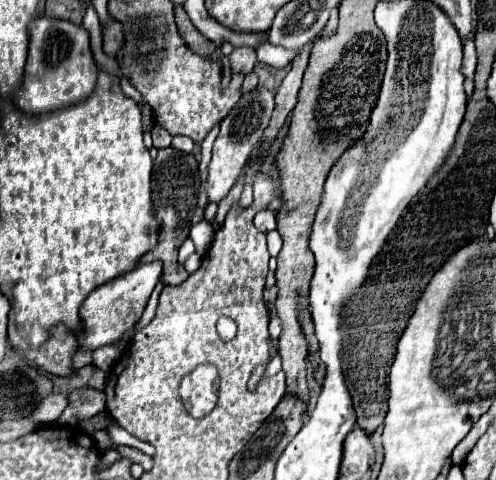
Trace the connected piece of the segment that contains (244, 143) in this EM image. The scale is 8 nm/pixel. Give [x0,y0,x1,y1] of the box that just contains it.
[206,88,276,202]

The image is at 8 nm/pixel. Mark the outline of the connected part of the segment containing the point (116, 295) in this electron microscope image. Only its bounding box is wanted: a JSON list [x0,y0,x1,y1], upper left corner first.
[78,262,162,352]

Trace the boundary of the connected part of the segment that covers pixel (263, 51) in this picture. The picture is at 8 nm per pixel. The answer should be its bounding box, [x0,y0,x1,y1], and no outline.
[258,42,300,68]

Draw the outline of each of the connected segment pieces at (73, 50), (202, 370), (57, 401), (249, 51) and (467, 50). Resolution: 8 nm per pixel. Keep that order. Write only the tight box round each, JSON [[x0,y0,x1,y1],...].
[[12,16,98,114],[178,364,220,418],[30,394,68,424],[230,48,256,72],[462,38,476,78]]

